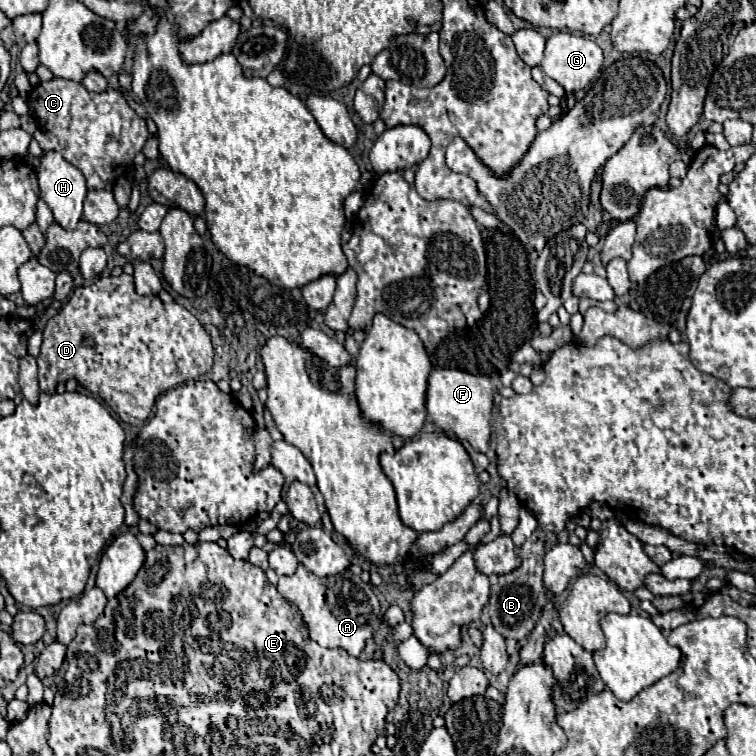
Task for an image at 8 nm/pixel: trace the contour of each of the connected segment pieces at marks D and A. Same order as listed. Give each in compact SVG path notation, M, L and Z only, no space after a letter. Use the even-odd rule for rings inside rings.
M122 274L120 278L98 278L86 288L76 288L60 312L48 320L38 354L38 380L42 392L54 392L60 380L76 378L88 392L98 394L122 422L144 426L156 398L186 380L204 376L212 368L212 356L210 336L194 314L176 302L162 304L158 296L140 296L134 290L134 278Z
M298 564L296 572L292 576L282 576L278 580L278 592L288 602L298 606L298 610L304 616L304 622L308 624L312 640L316 640L320 646L326 646L326 648L344 648L352 656L358 656L364 650L366 640L372 636L372 626L380 618L380 602L378 602L374 590L372 590L372 586L362 582L362 578L358 574L354 574L354 572L350 572L350 570L344 570L344 572L336 574L336 576L318 578L310 570L306 570L302 564Z

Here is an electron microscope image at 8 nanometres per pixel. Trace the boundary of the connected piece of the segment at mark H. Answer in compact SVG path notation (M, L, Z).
M46 152L40 158L40 166L36 168L36 176L38 176L38 184L40 184L40 194L42 194L44 202L48 204L48 208L52 210L54 220L62 228L74 230L76 224L80 222L82 202L86 198L86 178L84 178L84 174L78 168L74 168L70 162L66 162L60 152Z

